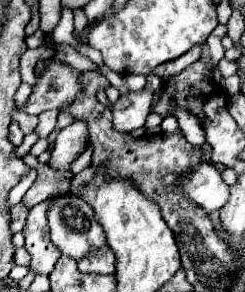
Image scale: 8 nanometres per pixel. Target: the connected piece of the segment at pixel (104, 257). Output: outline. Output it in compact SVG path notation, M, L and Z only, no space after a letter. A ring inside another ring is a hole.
M109 246L96 250L78 262L82 273L114 274L116 257Z

